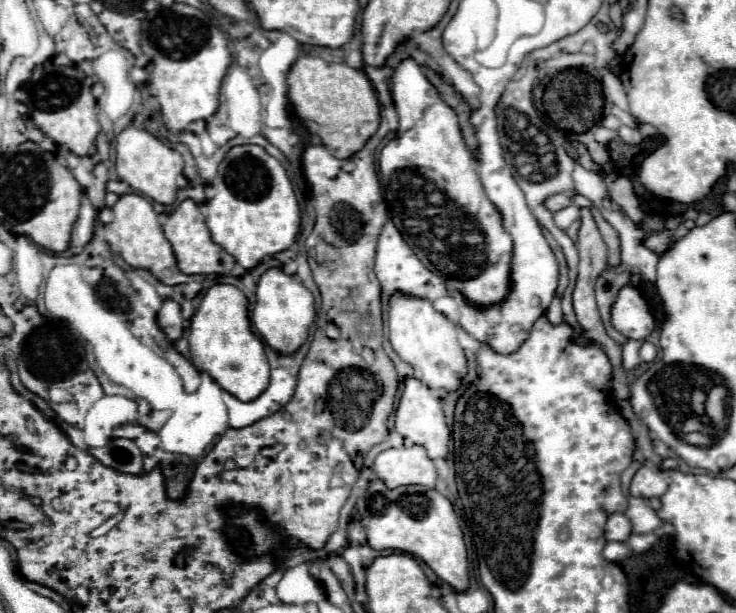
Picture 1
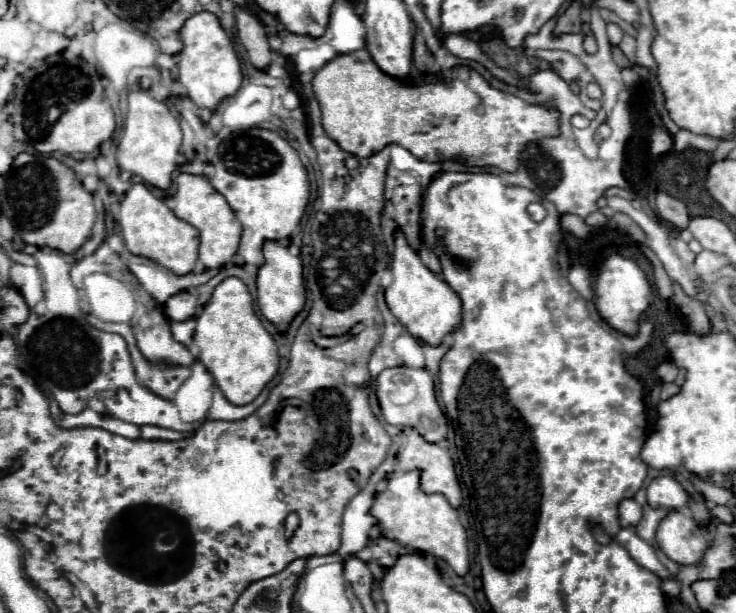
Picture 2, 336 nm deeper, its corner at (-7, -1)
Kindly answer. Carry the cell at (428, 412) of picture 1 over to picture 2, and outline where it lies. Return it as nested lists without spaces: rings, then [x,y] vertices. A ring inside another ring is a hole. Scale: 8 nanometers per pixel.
[[[408,366],[388,368],[388,370],[380,372],[376,378],[376,396],[378,396],[378,404],[380,404],[382,414],[388,424],[412,426],[428,442],[440,442],[446,438],[448,420],[436,400],[434,378],[432,378],[432,374],[428,374],[428,370],[424,370],[424,368],[414,370]]]

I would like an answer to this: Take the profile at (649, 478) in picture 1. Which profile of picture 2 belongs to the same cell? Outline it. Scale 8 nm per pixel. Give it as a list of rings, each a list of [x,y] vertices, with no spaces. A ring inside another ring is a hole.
[[[658,476],[650,482],[650,506],[652,508],[684,508],[688,504],[688,494],[672,476]]]

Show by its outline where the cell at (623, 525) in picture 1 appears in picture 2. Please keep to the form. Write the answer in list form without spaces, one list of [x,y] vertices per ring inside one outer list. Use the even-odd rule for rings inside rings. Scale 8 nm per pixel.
[[[626,498],[624,502],[620,502],[618,514],[620,514],[620,524],[622,524],[624,528],[636,526],[636,524],[640,522],[640,518],[642,518],[640,504],[636,504],[632,498]]]

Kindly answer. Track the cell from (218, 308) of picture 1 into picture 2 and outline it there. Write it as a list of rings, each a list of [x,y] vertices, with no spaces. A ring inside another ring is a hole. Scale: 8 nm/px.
[[[236,276],[216,286],[204,312],[196,318],[194,344],[200,350],[200,362],[204,362],[224,396],[236,406],[252,402],[278,372],[276,342],[258,320],[246,284]]]

